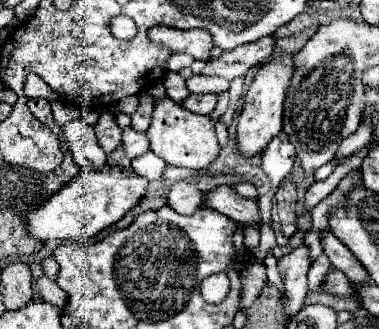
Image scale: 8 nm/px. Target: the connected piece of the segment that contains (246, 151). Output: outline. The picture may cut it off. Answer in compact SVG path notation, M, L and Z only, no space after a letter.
M278 53L274 61L260 67L258 75L254 77L244 97L244 107L238 117L236 149L240 157L248 159L262 153L264 147L282 131L282 111L284 111L284 95L288 91L288 79L292 79L292 55Z

